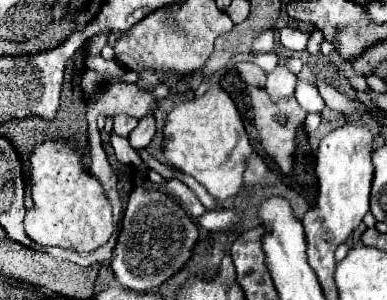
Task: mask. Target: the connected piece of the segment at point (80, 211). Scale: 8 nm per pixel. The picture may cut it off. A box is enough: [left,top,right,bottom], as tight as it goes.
[24,142,112,254]

